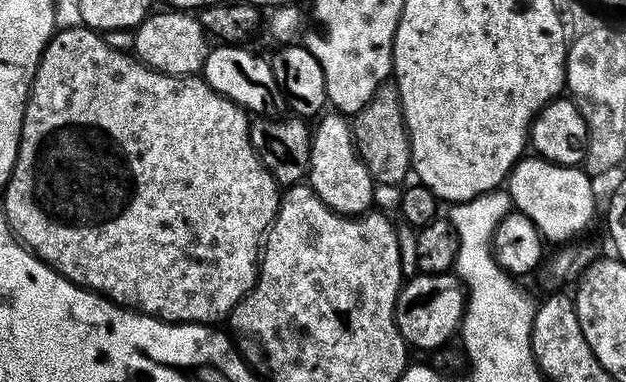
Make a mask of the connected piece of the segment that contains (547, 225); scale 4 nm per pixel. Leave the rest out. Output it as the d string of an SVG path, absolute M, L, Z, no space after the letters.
M529 154L518 160L509 173L507 191L513 199L513 208L522 212L538 228L546 241L569 242L580 237L577 236L580 232L587 231L597 216L597 192L593 189L593 184L595 184L594 177L590 176L584 167L553 164L550 160L542 160L536 154Z

